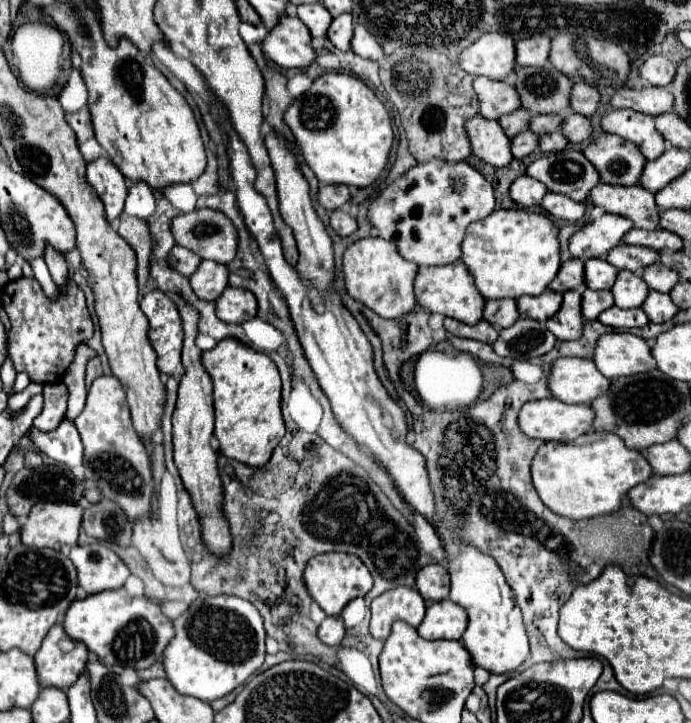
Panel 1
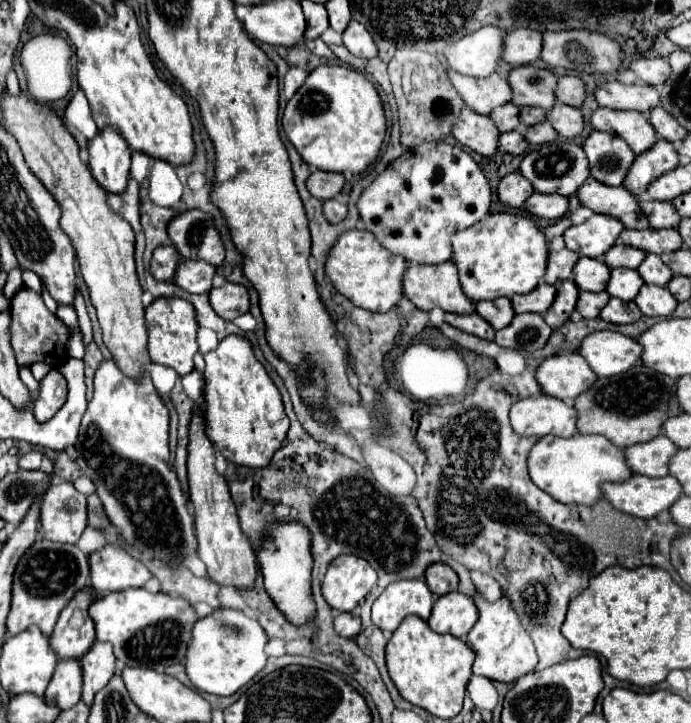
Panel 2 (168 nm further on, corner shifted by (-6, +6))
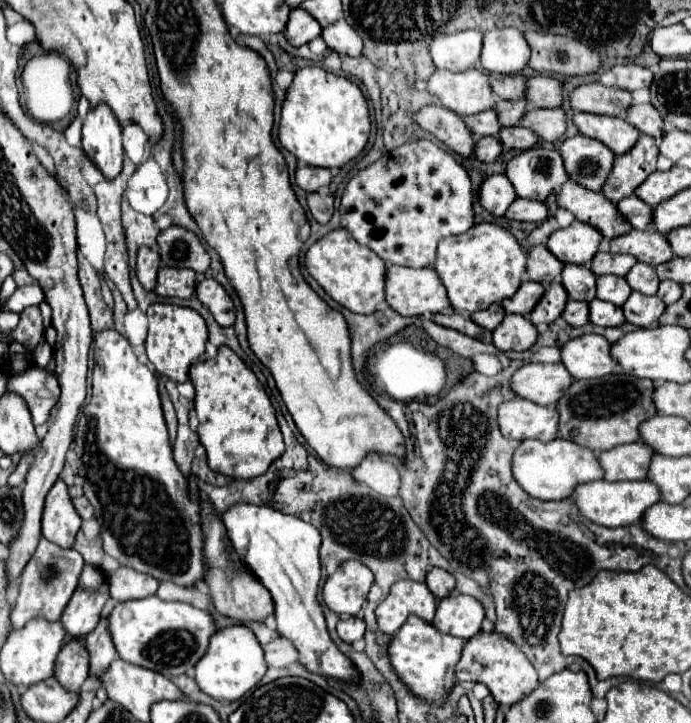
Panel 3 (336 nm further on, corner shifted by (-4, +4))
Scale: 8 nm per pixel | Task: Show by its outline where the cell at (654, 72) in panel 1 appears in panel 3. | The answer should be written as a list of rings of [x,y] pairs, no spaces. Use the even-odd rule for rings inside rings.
[[[622,64],[622,66],[614,66],[612,72],[618,78],[618,88],[626,88],[626,90],[638,90],[638,88],[648,88],[654,80],[654,72],[650,68],[638,66],[638,64]]]

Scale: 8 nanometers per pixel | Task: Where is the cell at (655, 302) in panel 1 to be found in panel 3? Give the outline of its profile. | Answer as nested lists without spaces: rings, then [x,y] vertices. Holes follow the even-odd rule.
[[[632,292],[626,304],[622,306],[626,320],[642,328],[648,328],[650,324],[658,322],[664,308],[666,304],[658,296],[646,296],[642,292]]]

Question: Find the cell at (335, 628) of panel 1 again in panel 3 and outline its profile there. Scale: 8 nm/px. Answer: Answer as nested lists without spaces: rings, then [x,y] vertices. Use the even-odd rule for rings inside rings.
[[[344,616],[340,618],[336,630],[344,642],[352,644],[354,640],[360,640],[364,636],[364,620],[360,616]]]

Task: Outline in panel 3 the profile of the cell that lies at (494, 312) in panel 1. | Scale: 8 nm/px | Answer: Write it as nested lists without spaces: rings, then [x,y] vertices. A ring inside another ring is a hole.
[[[494,304],[494,306],[486,308],[486,310],[474,312],[470,318],[472,318],[478,326],[482,326],[482,328],[486,328],[486,330],[494,330],[494,328],[504,320],[504,316],[506,316],[504,308],[502,308],[500,304]]]

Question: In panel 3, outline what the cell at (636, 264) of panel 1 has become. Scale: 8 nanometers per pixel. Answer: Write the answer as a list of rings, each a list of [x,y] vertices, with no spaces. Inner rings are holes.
[[[598,252],[592,260],[592,272],[596,276],[602,274],[616,274],[616,276],[626,276],[630,268],[636,264],[636,258],[628,254],[610,254],[610,252]]]

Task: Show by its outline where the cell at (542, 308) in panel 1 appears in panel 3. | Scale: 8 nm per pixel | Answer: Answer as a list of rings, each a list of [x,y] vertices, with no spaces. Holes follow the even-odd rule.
[[[528,280],[522,284],[522,290],[518,290],[518,294],[514,294],[514,298],[502,300],[502,306],[506,312],[528,316],[534,310],[534,306],[540,302],[542,294],[544,294],[544,286]]]

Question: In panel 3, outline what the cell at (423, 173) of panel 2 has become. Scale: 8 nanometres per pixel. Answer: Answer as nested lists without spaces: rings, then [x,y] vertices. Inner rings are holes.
[[[412,140],[404,146],[386,152],[380,160],[360,170],[346,186],[340,202],[340,214],[344,228],[364,246],[370,246],[382,260],[400,266],[424,268],[432,266],[436,258],[438,240],[454,234],[464,234],[474,226],[472,210],[474,194],[466,168],[454,160],[454,156],[438,148],[430,140]]]

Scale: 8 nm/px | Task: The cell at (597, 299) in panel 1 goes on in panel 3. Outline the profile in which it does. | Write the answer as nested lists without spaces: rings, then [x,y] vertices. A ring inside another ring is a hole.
[[[568,300],[562,318],[570,324],[570,326],[584,326],[590,318],[590,310],[588,310],[588,302],[578,302],[578,300]]]

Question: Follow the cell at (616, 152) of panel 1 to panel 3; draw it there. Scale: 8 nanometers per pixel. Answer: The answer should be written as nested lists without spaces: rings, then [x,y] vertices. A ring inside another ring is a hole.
[[[576,134],[574,138],[564,140],[560,154],[566,162],[570,178],[594,192],[602,190],[616,158],[608,146],[602,146],[602,142],[586,138],[584,134]]]

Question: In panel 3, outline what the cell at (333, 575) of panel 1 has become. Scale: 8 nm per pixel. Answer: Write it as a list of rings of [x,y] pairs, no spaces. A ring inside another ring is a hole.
[[[346,560],[328,576],[322,590],[324,604],[338,616],[356,616],[364,606],[372,584],[374,574],[368,566],[356,560]]]

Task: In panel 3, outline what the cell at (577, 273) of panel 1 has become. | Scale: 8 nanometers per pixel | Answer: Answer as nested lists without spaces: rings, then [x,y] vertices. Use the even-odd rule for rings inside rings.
[[[534,246],[528,250],[526,272],[530,280],[540,282],[544,286],[552,282],[560,282],[562,268],[564,268],[564,262],[560,262],[546,246]]]

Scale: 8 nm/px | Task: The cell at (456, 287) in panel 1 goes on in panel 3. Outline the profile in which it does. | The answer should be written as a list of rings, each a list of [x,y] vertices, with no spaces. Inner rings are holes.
[[[388,266],[386,278],[386,302],[402,316],[422,316],[424,312],[450,312],[450,298],[438,272],[432,268],[408,268],[408,266]]]

